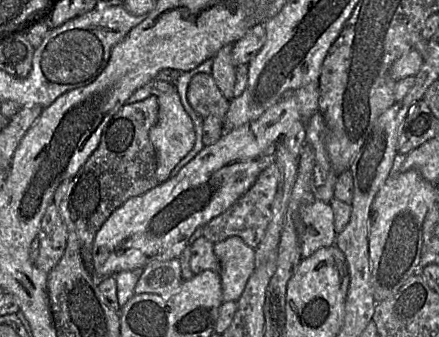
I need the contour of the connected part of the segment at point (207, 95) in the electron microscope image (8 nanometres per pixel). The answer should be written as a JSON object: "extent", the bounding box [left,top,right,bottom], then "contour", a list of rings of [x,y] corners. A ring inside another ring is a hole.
{"extent":[187,73,230,121],"contour":[[[207,73],[193,76],[188,86],[187,99],[203,119],[215,116],[223,121],[230,106],[230,100],[222,94],[212,74]]]}

